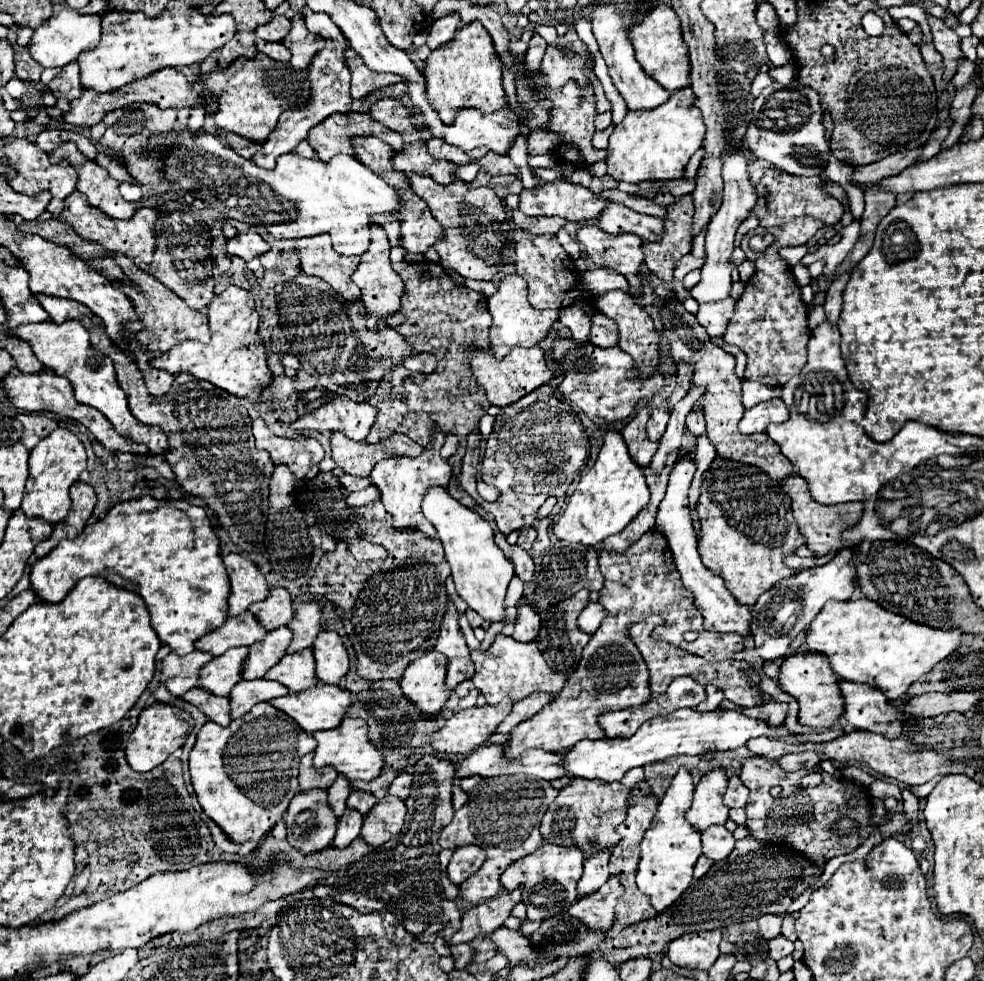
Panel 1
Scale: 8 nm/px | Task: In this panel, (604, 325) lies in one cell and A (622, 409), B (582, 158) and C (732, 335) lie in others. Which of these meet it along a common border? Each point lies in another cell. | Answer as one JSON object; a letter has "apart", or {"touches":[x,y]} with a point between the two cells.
{"A":{"touches":[601,347]},"B":"apart","C":"apart"}

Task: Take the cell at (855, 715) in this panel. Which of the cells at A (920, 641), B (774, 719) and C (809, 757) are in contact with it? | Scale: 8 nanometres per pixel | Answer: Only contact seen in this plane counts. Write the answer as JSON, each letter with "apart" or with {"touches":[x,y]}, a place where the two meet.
{"A":{"touches":[871,686]},"B":"apart","C":"apart"}

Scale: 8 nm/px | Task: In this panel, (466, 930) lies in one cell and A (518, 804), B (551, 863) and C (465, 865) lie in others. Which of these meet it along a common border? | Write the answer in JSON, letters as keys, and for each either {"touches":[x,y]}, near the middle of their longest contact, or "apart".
{"A":{"touches":[486,900]},"B":{"touches":[520,892]},"C":"apart"}

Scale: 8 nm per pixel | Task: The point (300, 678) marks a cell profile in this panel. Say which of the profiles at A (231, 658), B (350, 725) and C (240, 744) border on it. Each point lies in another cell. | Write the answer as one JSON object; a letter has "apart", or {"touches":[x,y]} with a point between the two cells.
{"A":"apart","B":"apart","C":"apart"}

